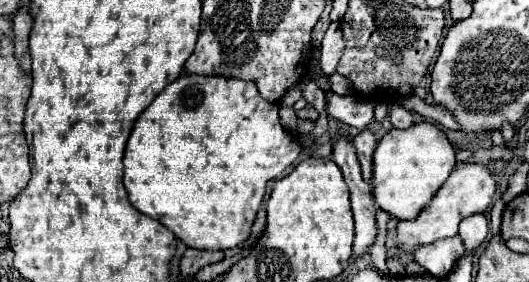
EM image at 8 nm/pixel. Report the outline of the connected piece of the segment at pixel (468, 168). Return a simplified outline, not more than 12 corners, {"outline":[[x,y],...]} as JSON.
{"outline":[[456,165],[414,221],[398,221],[398,251],[458,235],[462,219],[484,213],[494,173]]}

